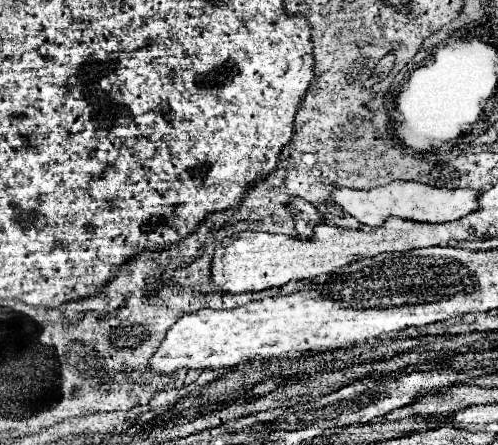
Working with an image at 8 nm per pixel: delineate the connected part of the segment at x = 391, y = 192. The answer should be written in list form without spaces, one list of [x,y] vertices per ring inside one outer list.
[[[393,181],[389,185],[381,185],[371,191],[355,191],[347,187],[333,191],[335,203],[341,205],[343,211],[353,215],[357,221],[369,227],[381,227],[387,221],[387,217],[425,221],[425,223],[457,221],[479,209],[477,197],[479,193],[475,189],[441,189],[415,181]]]

